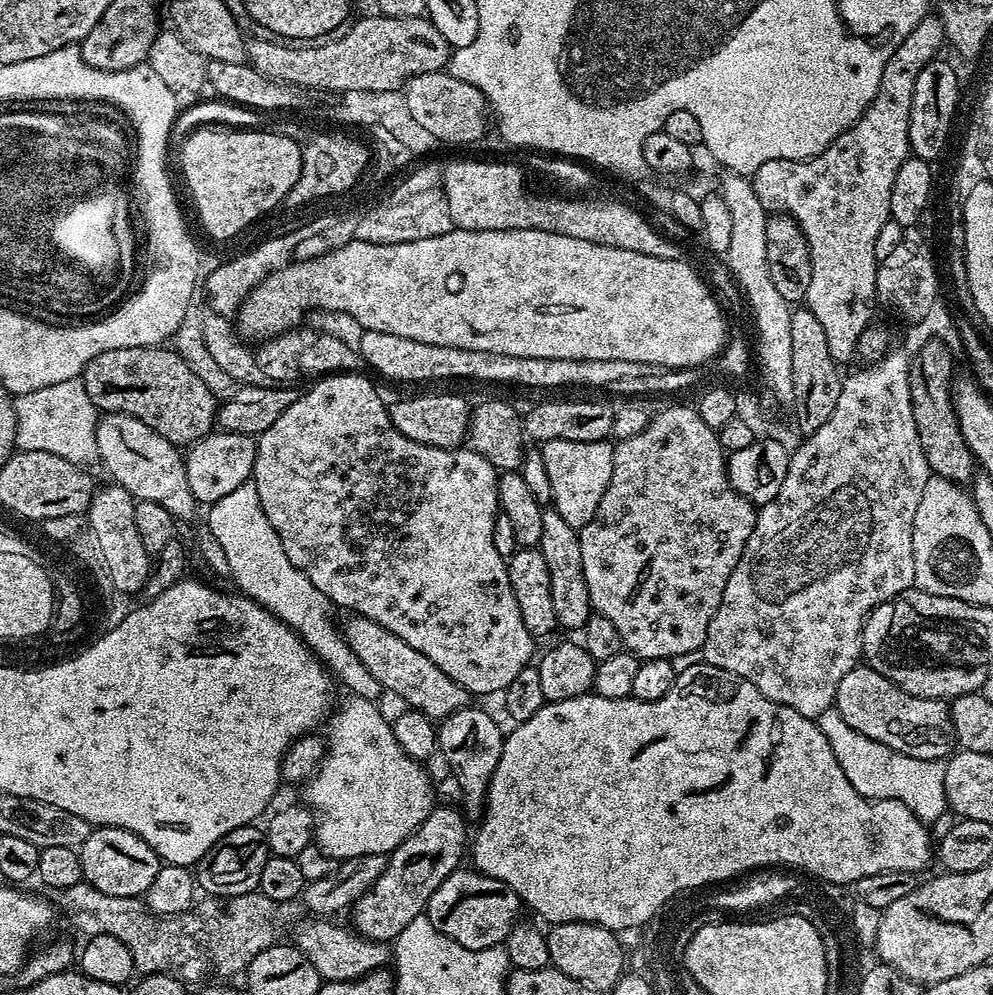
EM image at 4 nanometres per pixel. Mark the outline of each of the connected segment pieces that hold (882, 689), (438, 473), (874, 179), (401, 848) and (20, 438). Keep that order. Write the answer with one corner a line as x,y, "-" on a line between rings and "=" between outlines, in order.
867,666
852,668
850,674
838,682
834,707
854,730
910,758
944,760
957,743
952,713
945,701
915,696
=
329,374
317,379
308,393
297,395
296,401
256,440
256,471
254,483
258,490
258,498
262,502
262,510
266,518
270,518
270,526
278,534
282,542
282,550
286,550
286,558
322,590
326,599
332,601
337,609
349,608
349,613
365,616
378,626
386,626
390,634
398,634
406,646
414,646
418,654
426,654
442,674
450,674
458,686
462,686
473,697
488,696
491,692
503,693
505,688
514,682
522,669
529,667
532,660
532,644
534,637
526,630
526,622
522,622
522,610
518,610
516,599
507,595
506,608
500,608
500,584
496,581
496,563
498,557
494,550
494,522
498,515
496,499
496,482
498,469
482,454
472,451
471,447
439,448
426,446
422,442
414,442
406,438
394,426
388,416
386,400
376,393
376,388
364,377
364,374
=
929,14
902,38
902,46
890,54
886,70
882,70
882,82
878,94
870,102
867,110
857,118
826,150
808,160
775,160
762,162
756,172
751,173
750,181
758,201
762,202
768,214
784,212
793,216
800,224
804,237
808,239
810,250
810,286
804,300
806,308
818,318
819,325
826,334
830,354
837,362
853,359
858,338
873,323
872,307
877,307
876,266
874,238
878,230
890,219
890,186
894,186
894,174
898,166
906,162
910,155
910,102
914,102
914,82
918,74
932,60
937,59
940,47
945,47
944,28
939,15
=
433,807
426,822
406,838
387,857
378,882
362,898
358,898
350,909
351,927
368,940
392,942
416,919
425,915
430,894
446,882
451,872
461,867
466,856
466,845
470,840
470,828
464,816
456,808
=
83,379
57,382
54,386
42,386
42,390
30,390
30,394
15,397
16,448
21,452
42,450
46,454
58,454
81,466
96,464
99,457
96,427
101,413
94,406
90,394
86,394

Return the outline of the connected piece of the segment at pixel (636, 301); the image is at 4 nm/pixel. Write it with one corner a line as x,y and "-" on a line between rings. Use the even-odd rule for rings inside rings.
461,228
438,234
434,238
422,238
414,242
397,244
375,244
365,240
349,239
337,249
321,256
309,255
309,260
297,259
280,268
269,271
264,281
253,283
248,297
240,303
240,310
234,320
239,333
253,336
256,342
271,340
297,327
317,309
338,311
341,317
353,316
363,331
381,331
382,334
398,335
418,343
434,346
458,347
462,351
482,351
490,354
513,356
514,358
576,359
576,360
617,360
618,362
646,362
661,369
691,370
695,364
704,364
716,358
724,346
726,319
721,312
709,285
687,264
684,258
667,260
654,258
650,254
638,254
634,250
622,250
614,246
602,246
598,242
582,242
582,238
570,238
566,234
554,234
546,230
486,230
471,232

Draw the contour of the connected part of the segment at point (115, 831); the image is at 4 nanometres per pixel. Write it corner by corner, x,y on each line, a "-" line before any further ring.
93,827
90,838
86,838
78,851
84,880
102,890
102,894
111,896
143,897
150,882
154,882
154,874
158,874
162,863
147,841
125,828

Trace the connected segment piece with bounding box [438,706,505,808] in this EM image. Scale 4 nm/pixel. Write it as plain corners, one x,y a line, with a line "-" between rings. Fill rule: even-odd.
469,706
464,708
464,720
450,734
438,734
438,752
445,756
450,764
454,780
460,783
465,792
464,800
470,807
476,808
485,803
492,775
502,758
502,746
505,733
500,732
496,720
488,712

